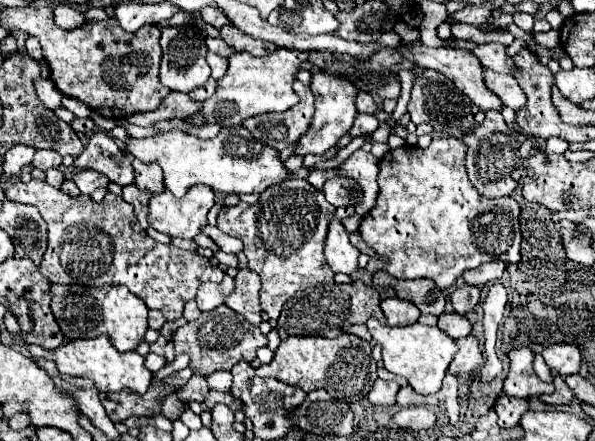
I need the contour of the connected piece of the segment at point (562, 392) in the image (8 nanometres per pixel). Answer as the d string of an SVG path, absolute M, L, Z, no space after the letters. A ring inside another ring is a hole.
M554 372L552 376L554 376L554 386L556 386L556 390L554 390L554 394L544 394L544 396L540 396L540 400L546 402L546 404L570 404L572 398L574 398L574 392L570 392L568 384L564 382L564 378L562 378L560 374Z

